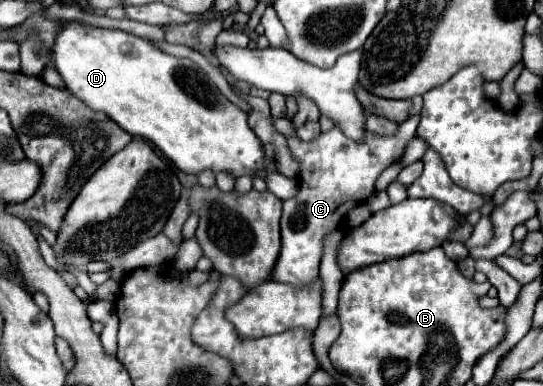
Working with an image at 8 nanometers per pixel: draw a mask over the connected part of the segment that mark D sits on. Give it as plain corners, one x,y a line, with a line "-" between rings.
69,21
61,27
61,31
55,35
55,43
53,43
53,63
55,63
55,69
59,71
65,87
77,97
81,99
87,107
91,107
93,111
103,111
109,119
113,119
121,129
125,129
127,133
131,133
133,137
143,137
151,143
155,143
161,153
171,159
183,173
189,173
189,175
199,175
203,169
213,169
215,173
219,171
229,171
233,173
235,177
241,177
241,175
257,175
261,165
263,165
263,145
261,141
257,139
257,135
251,131
251,127
247,125
247,115
235,107
225,95
219,93
219,89
215,87
215,83
199,69
199,65
195,65
191,59
177,59
165,51
161,51
159,47
155,47
149,39
143,39
143,37
137,37
137,35
131,35
131,33
125,33
125,31
119,31
119,29
103,29
103,27
93,27
93,25
85,25
81,21

